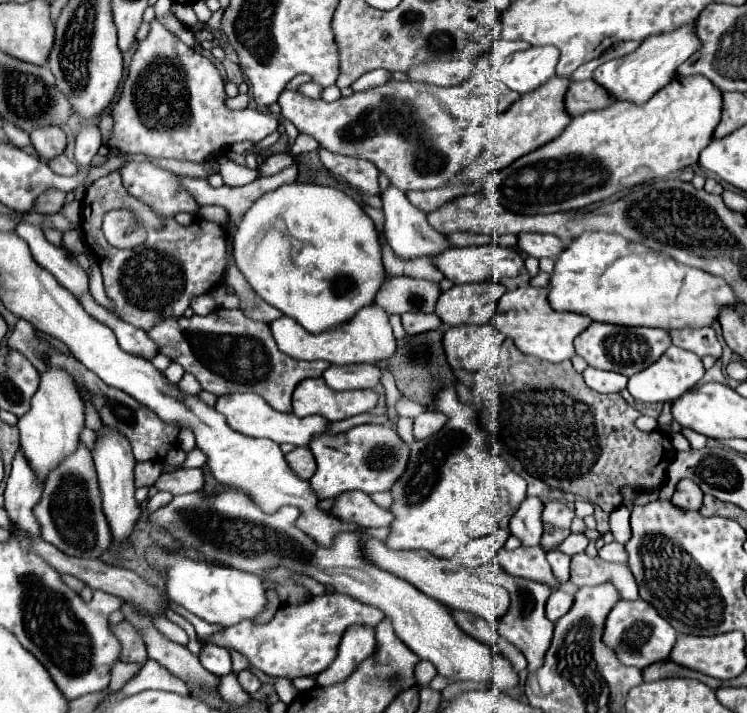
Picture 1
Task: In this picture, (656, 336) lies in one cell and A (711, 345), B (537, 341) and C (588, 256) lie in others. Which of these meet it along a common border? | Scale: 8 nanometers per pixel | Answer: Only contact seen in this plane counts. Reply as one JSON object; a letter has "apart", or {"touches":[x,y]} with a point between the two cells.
{"A":{"touches":[669,337]},"B":{"touches":[578,335]},"C":{"touches":[630,325]}}

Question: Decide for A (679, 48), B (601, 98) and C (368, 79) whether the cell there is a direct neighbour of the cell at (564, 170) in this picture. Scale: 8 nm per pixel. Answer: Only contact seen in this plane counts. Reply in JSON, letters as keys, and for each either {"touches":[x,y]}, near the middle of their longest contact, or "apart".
{"A":{"touches":[644,101]},"B":{"touches":[594,110]},"C":"apart"}

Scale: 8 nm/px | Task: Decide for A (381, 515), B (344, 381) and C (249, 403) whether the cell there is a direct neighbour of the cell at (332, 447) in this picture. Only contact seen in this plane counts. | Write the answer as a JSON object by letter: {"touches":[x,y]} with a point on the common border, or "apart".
{"A":{"touches":[352,490]},"B":"apart","C":{"touches":[314,435]}}

